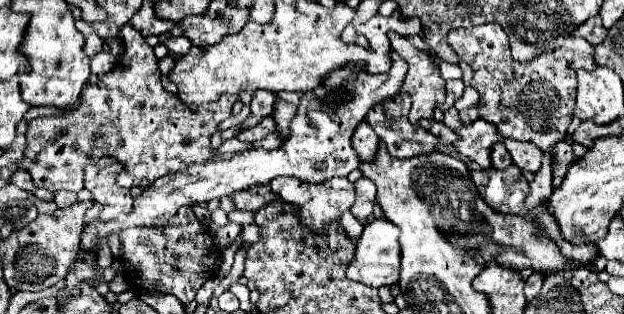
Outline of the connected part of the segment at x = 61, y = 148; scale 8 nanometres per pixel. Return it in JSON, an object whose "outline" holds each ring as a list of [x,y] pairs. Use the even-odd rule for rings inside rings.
{"outline":[[[131,22],[121,28],[121,42],[125,46],[123,56],[101,82],[83,88],[83,104],[79,110],[29,122],[25,158],[19,168],[29,170],[35,186],[51,192],[79,192],[83,189],[81,168],[101,156],[115,156],[125,166],[123,186],[147,188],[151,180],[167,172],[179,172],[213,156],[209,140],[217,124],[231,116],[231,106],[239,98],[225,94],[217,102],[205,104],[203,110],[191,112],[177,94],[163,90],[153,48]]]}

